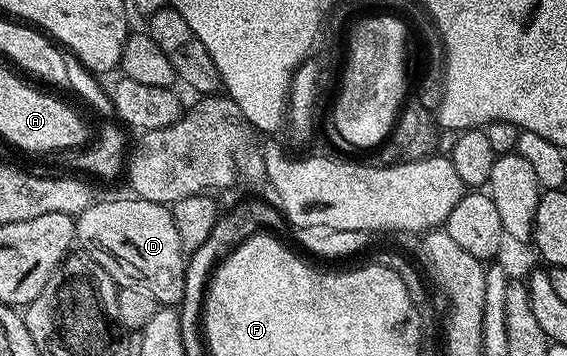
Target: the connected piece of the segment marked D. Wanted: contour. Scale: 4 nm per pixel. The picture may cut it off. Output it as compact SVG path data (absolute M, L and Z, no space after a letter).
M135 196L128 198L112 198L109 202L93 201L75 219L76 236L75 245L83 253L92 258L112 277L117 284L132 283L141 286L160 306L179 307L184 300L184 289L186 280L184 271L186 269L186 252L182 248L182 242L178 240L178 228L174 228L171 209L163 202L151 202L142 200Z

